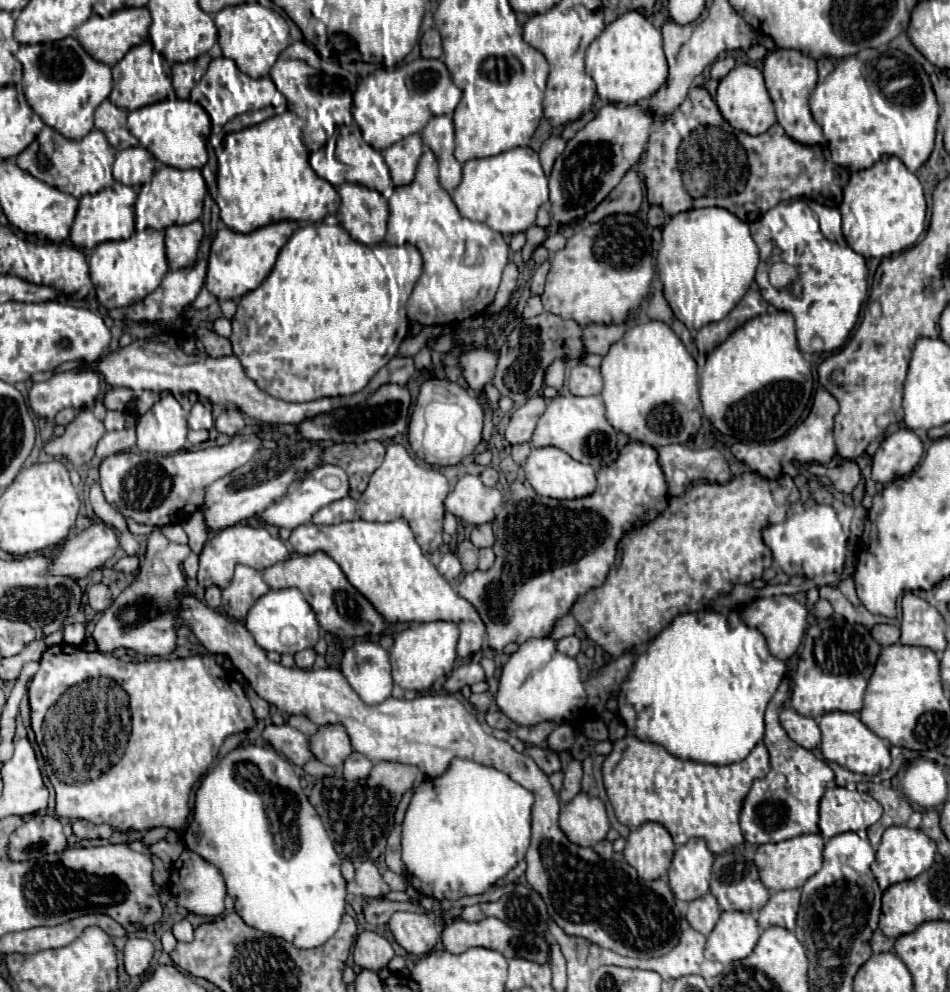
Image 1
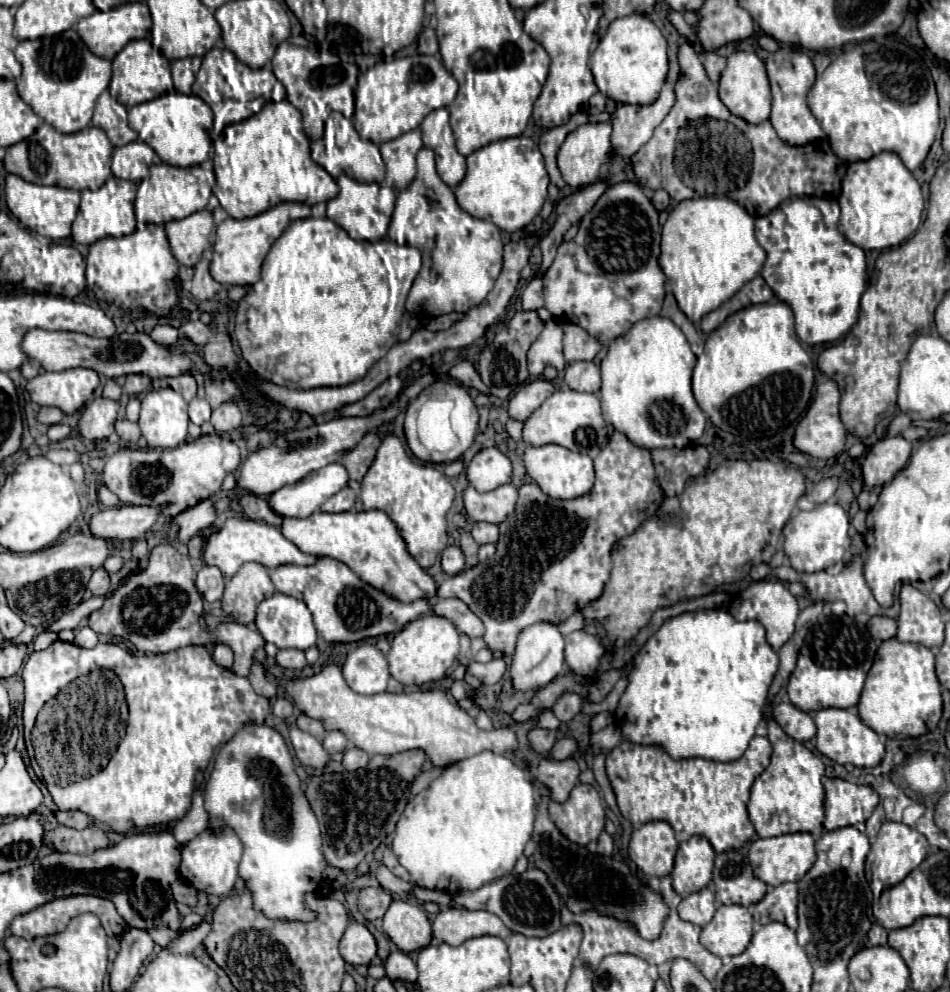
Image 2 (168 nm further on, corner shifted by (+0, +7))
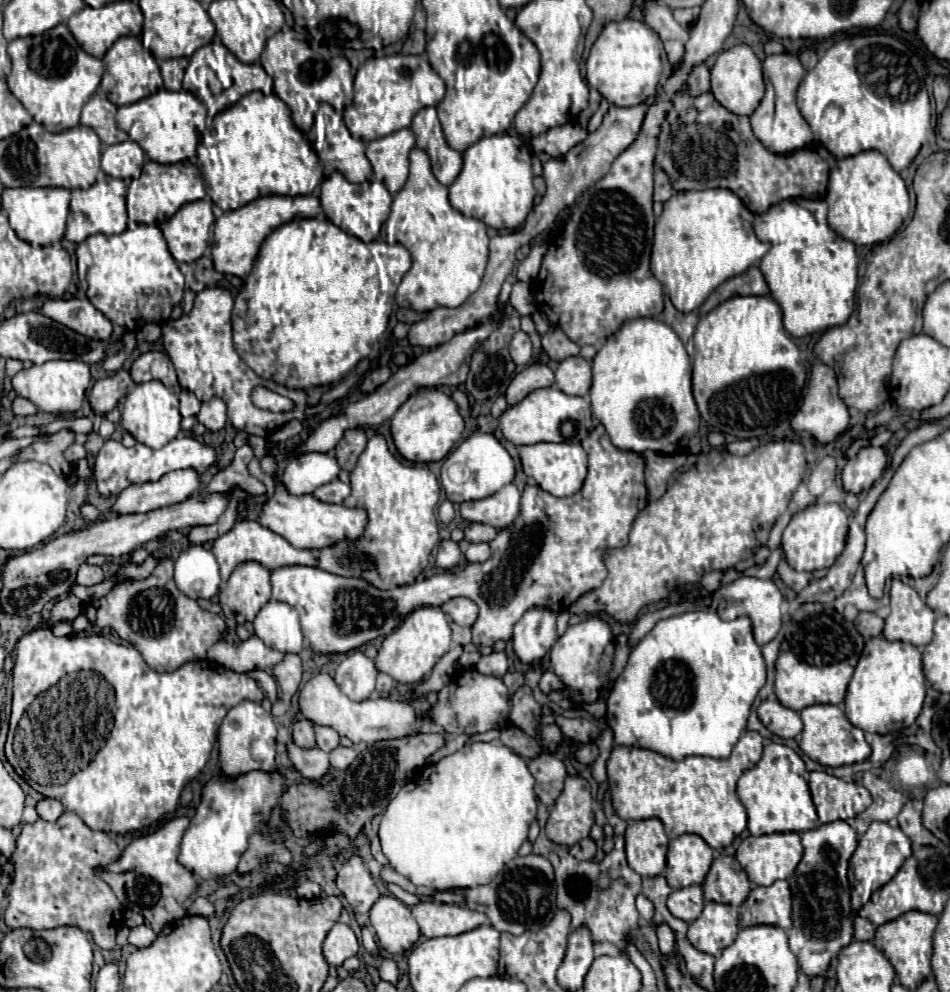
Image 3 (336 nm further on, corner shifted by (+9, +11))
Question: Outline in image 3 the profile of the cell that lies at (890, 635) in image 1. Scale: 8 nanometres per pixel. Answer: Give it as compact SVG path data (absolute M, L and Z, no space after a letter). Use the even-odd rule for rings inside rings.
M863 611L863 613L859 613L857 619L855 619L855 627L857 627L857 631L863 635L863 639L881 635L883 625L885 625L885 621L883 621L879 615L875 615L875 613L865 613L865 611Z

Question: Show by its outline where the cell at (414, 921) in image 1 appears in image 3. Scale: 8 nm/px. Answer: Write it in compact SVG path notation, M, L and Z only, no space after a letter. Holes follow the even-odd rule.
M393 895L379 897L369 911L371 927L383 949L393 955L409 951L421 937L419 925L411 915L411 909Z

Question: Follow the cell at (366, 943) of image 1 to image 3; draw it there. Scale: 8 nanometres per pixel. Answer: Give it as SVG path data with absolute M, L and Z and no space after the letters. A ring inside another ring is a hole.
M335 923L335 927L327 933L327 939L323 943L323 955L329 965L341 967L345 959L357 955L359 941L353 933L353 929L345 923Z

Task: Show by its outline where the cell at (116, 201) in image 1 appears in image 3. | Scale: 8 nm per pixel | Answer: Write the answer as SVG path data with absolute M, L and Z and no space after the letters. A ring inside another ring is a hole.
M101 177L95 185L89 189L73 189L71 191L71 209L69 209L69 219L67 219L67 231L65 239L74 243L81 243L83 239L105 233L121 233L127 227L127 209L125 209L125 193L127 185L121 179L113 177Z

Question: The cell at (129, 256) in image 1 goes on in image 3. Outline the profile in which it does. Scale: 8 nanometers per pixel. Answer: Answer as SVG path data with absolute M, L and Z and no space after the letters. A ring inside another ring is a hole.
M135 225L119 235L91 235L77 245L81 289L111 323L139 331L147 323L165 323L183 297L183 273L167 249L159 225Z

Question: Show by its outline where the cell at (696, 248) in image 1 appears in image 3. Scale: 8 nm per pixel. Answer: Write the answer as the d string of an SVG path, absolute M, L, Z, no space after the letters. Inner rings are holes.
M681 191L665 203L661 217L656 219L651 271L661 281L671 303L681 313L691 313L721 283L755 265L767 249L767 243L761 243L753 233L753 213L743 207L733 191Z

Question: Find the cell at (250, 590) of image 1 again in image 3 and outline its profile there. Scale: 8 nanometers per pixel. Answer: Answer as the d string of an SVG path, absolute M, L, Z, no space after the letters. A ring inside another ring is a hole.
M239 563L219 593L219 605L227 619L235 623L253 621L257 611L271 599L271 571L261 563Z

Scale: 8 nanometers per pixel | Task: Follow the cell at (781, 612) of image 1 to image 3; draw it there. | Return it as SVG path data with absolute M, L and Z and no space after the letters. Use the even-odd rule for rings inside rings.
M743 577L735 583L722 586L716 590L715 593L715 607L719 617L723 620L733 620L740 616L747 616L753 623L753 635L755 635L755 641L757 645L765 645L769 643L781 629L783 625L783 613L781 613L781 605L783 605L783 593L777 589L777 585L769 579L769 581L763 581L763 579L755 579L755 577ZM719 591L723 591L726 596L725 599L719 604Z

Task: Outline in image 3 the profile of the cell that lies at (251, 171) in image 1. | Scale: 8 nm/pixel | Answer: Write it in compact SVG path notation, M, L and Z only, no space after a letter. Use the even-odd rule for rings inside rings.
M255 91L243 97L235 107L215 117L213 129L201 137L197 159L207 195L223 211L239 209L265 195L307 195L323 181L321 161L291 121L289 107L277 99L277 95ZM215 135L221 141L217 141Z

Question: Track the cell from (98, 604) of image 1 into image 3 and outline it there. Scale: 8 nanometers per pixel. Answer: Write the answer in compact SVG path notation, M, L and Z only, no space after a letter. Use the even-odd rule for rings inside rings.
M85 563L85 565L79 569L79 573L77 573L77 583L79 583L79 585L97 585L97 583L101 583L103 579L105 579L105 575L103 575L101 567L89 565L89 563Z

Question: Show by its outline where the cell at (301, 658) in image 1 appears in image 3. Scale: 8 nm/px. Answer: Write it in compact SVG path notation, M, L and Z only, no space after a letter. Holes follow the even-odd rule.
M255 635L243 641L239 647L233 647L227 641L219 641L211 645L207 651L207 659L239 673L245 673L251 669L269 669L277 665L283 657L285 653L265 647L265 643Z

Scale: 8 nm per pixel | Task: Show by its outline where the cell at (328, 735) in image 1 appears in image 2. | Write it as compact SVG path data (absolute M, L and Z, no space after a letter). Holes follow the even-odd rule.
M328 731L322 745L324 745L324 749L328 753L340 753L340 751L344 751L348 747L348 741L340 731Z

